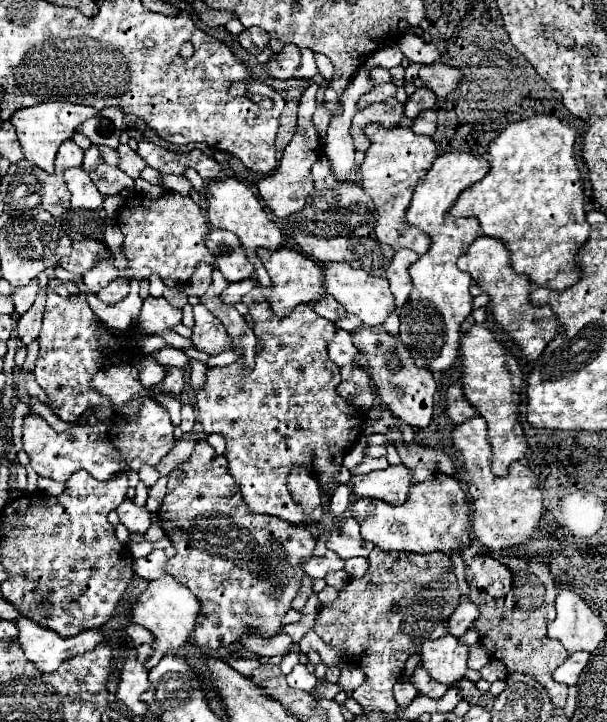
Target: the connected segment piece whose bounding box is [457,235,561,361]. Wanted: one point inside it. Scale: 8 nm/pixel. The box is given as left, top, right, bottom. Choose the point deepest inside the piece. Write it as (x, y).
(488, 260)

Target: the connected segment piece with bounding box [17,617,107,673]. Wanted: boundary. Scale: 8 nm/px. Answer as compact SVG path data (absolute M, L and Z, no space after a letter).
M19 617L17 627L19 643L23 645L27 659L33 661L43 673L53 673L67 657L93 651L97 645L107 643L107 637L99 627L83 629L73 637L61 637L53 629L41 627L27 617Z

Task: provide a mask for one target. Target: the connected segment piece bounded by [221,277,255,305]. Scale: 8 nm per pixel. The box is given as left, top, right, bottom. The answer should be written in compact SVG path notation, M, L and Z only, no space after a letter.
M247 279L247 281L239 281L239 283L229 283L229 287L221 293L221 301L227 305L235 305L237 301L241 301L243 295L249 293L249 289L253 289L255 279Z

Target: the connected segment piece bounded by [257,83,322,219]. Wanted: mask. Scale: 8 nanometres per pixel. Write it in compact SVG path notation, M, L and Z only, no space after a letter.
M311 85L301 101L299 101L299 121L297 121L297 129L295 129L295 135L291 139L291 143L285 147L283 151L283 157L281 157L281 163L277 167L277 171L265 179L259 179L257 182L257 189L261 199L267 203L267 207L275 213L275 217L283 219L283 217L289 217L297 211L303 209L305 205L305 199L309 197L311 189L313 189L313 177L311 177L311 167L313 163L318 160L321 152L321 137L318 137L318 133L313 127L313 111L315 111L315 93L319 91L319 85Z

